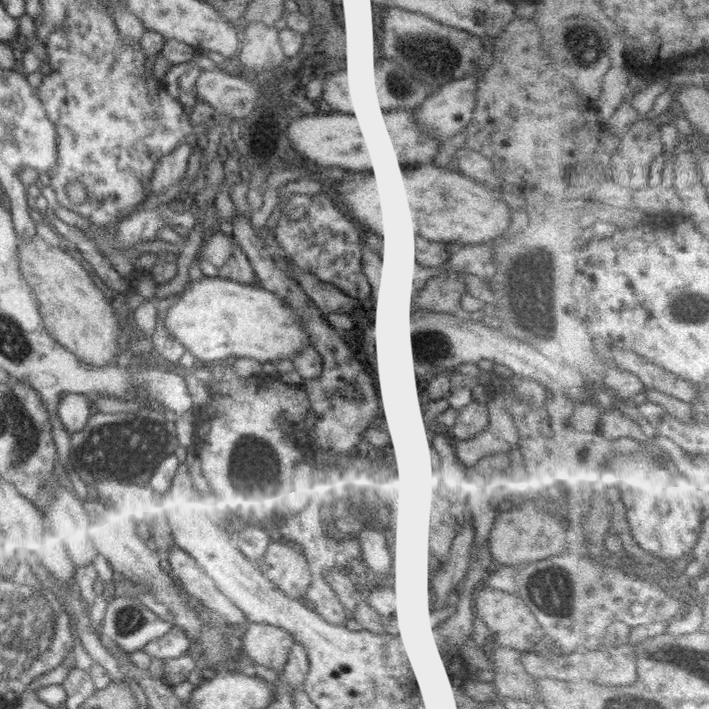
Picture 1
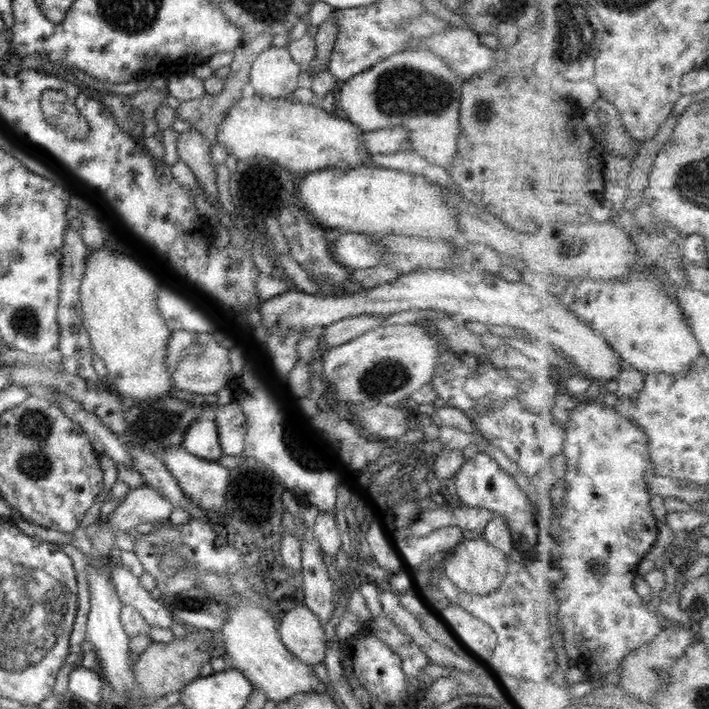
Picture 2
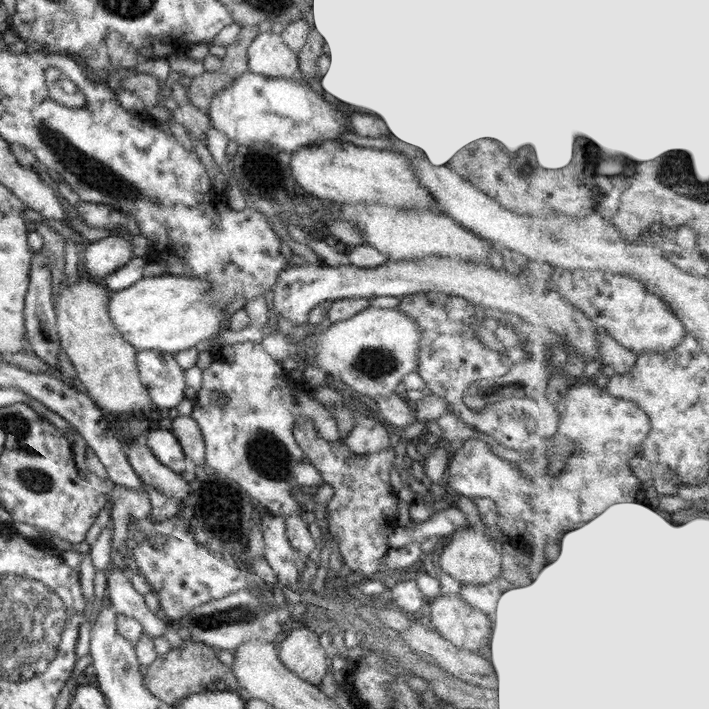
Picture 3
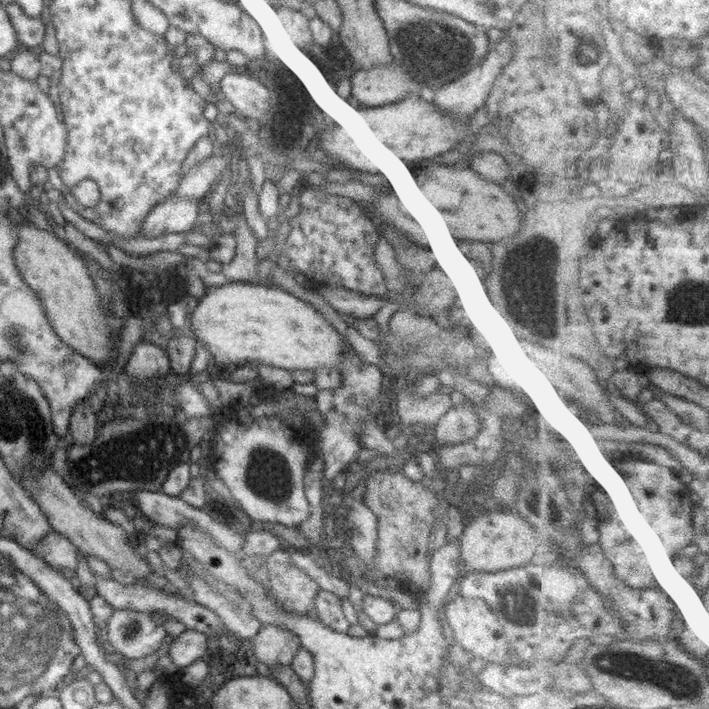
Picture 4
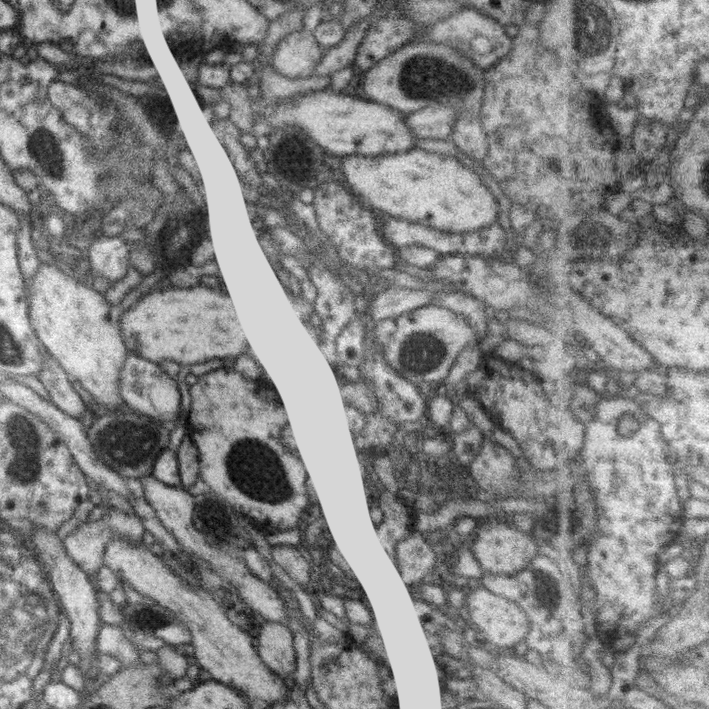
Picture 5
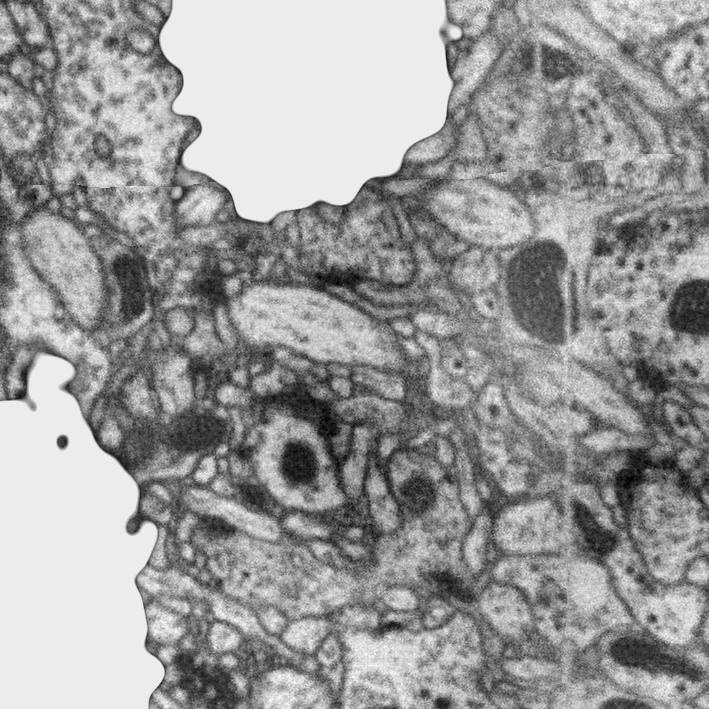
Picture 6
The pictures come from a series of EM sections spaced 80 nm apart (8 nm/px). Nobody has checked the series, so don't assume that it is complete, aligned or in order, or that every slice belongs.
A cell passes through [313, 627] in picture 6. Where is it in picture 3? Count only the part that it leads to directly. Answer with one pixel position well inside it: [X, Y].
[300, 653]

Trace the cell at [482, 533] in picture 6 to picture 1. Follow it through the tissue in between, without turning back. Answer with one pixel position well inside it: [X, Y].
[371, 698]

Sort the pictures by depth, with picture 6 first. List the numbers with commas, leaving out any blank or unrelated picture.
6, 4, 1, 5, 2, 3

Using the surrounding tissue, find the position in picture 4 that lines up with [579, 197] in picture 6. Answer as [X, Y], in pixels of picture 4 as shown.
[573, 191]

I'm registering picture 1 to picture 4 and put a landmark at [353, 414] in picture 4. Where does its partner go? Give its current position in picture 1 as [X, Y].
[342, 408]

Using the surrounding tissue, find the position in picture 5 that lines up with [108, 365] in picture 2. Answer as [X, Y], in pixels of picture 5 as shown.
[80, 383]

